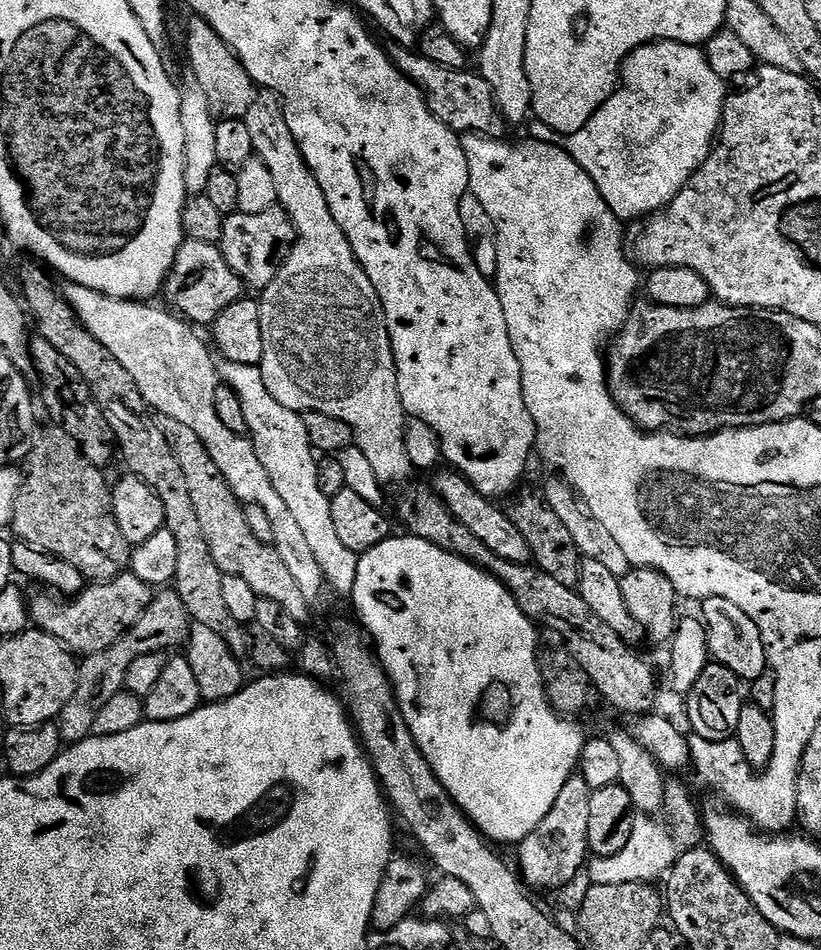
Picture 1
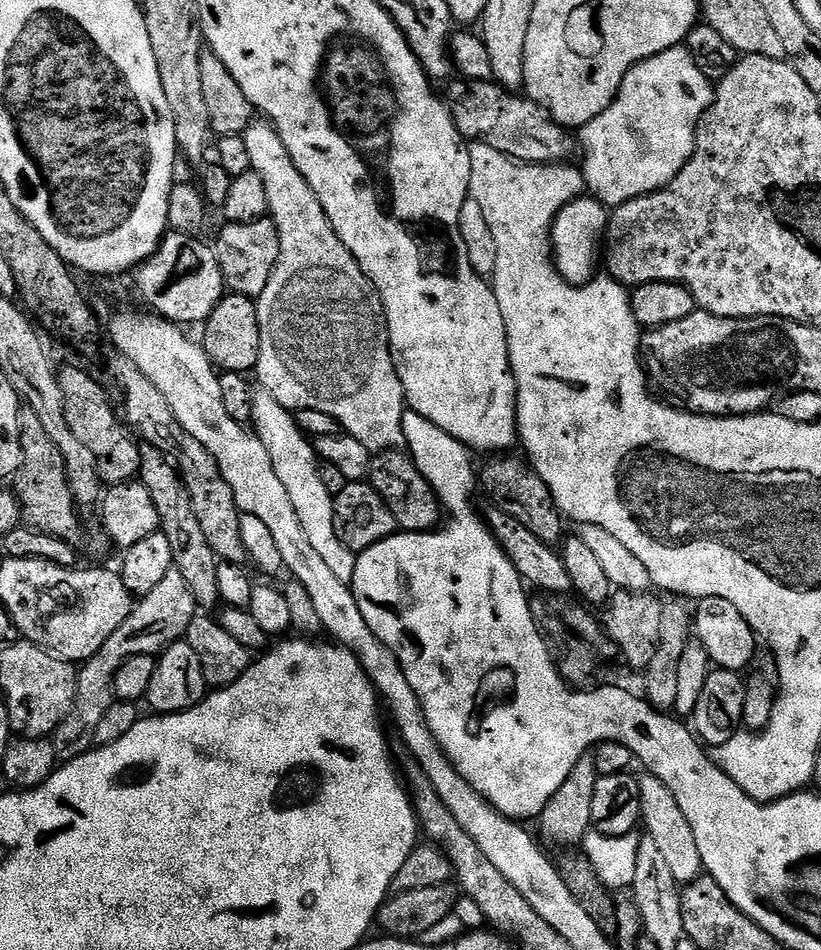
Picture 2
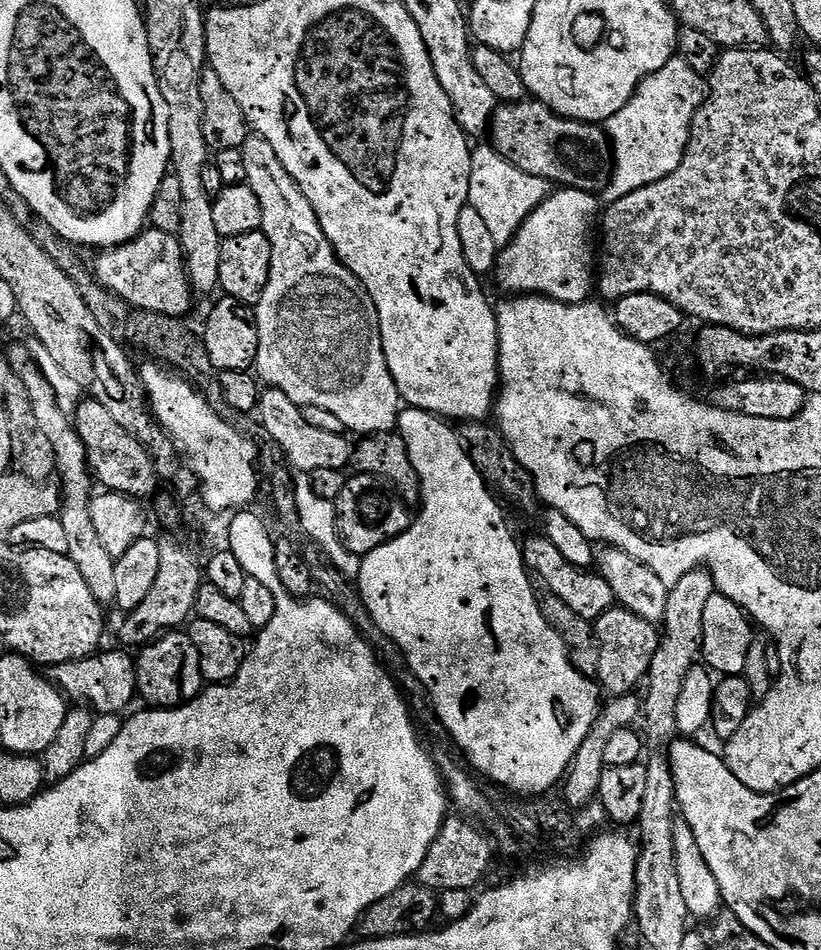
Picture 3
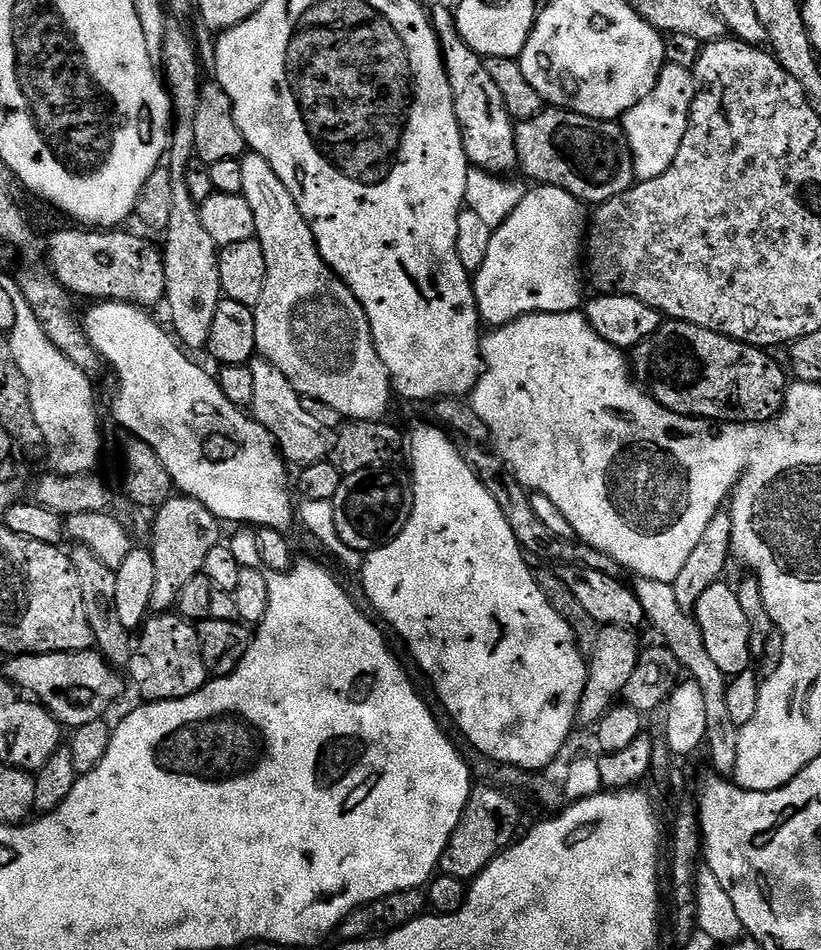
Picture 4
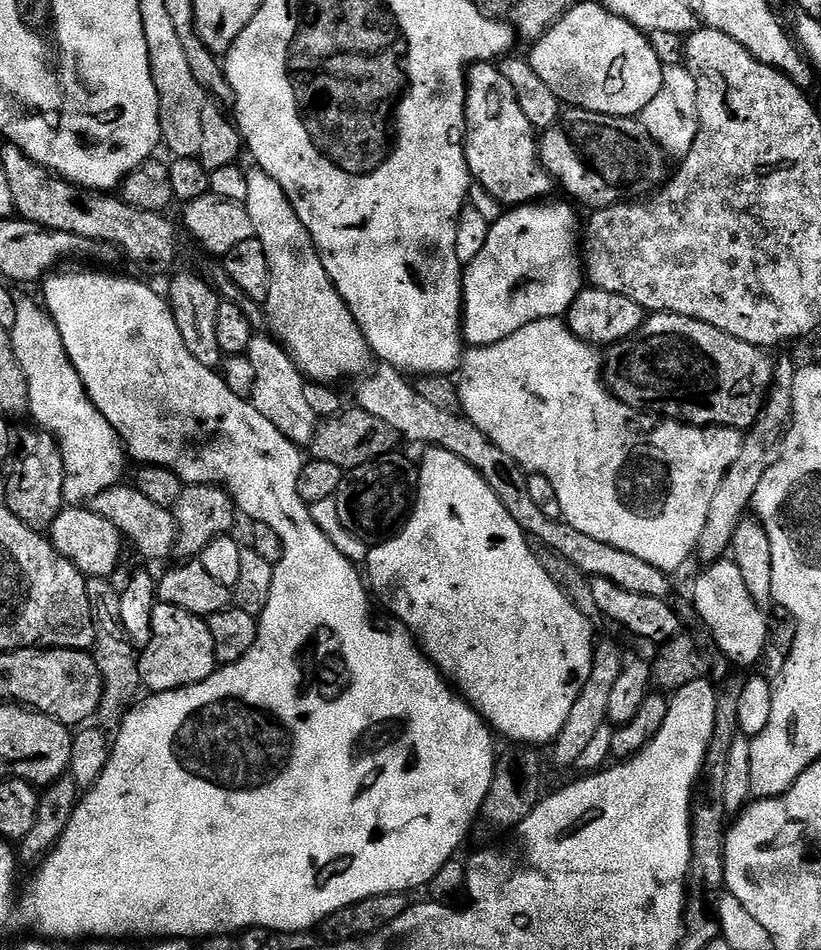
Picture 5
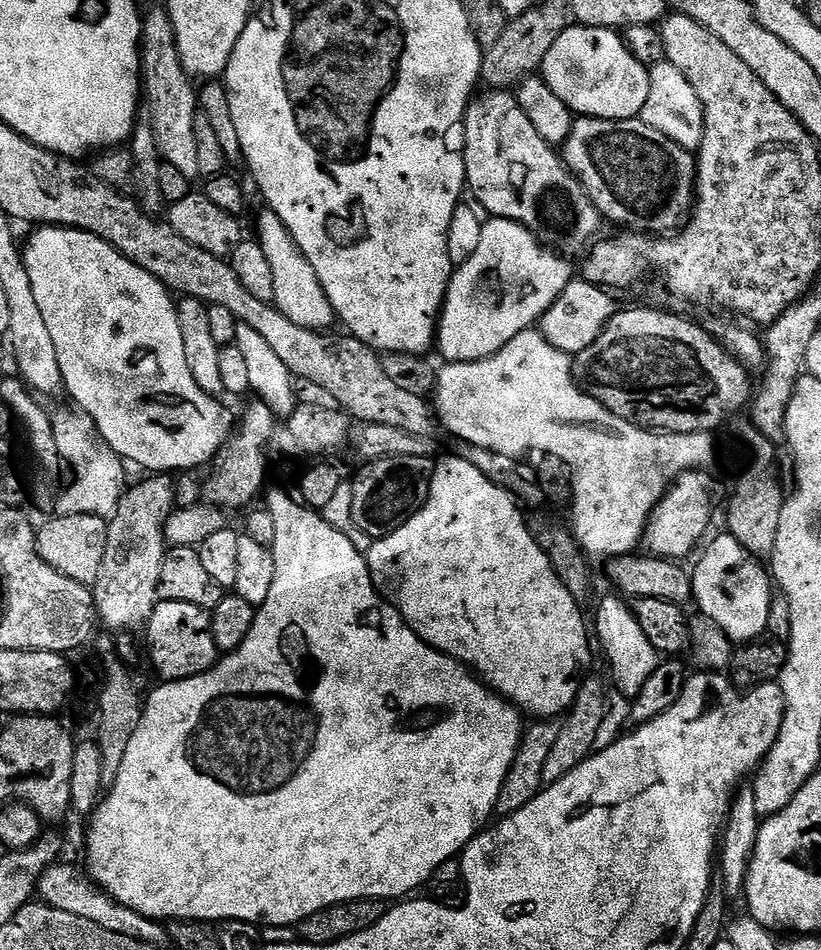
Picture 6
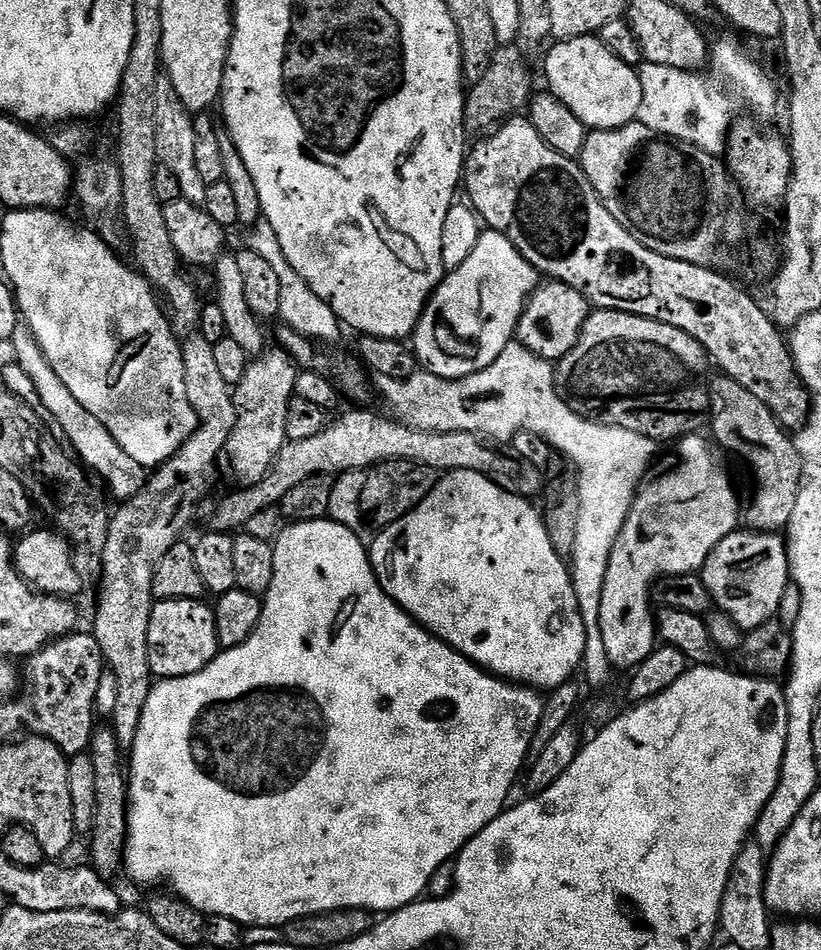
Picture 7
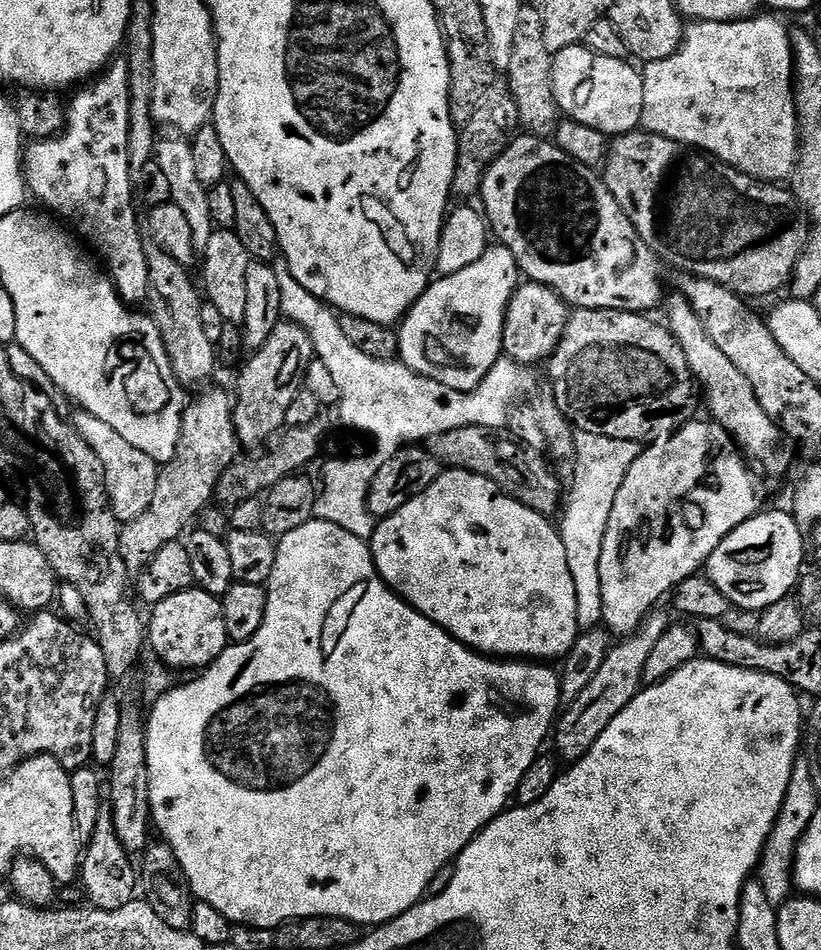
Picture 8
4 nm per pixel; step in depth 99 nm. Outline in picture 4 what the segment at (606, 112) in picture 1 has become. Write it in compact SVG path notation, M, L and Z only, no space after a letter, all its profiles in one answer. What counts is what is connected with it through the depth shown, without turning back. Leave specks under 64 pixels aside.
M665 63L655 86L630 111L624 113L622 127L628 136L632 161L636 163L637 181L658 178L670 170L688 129L688 115L692 113L696 90L696 81L689 69Z

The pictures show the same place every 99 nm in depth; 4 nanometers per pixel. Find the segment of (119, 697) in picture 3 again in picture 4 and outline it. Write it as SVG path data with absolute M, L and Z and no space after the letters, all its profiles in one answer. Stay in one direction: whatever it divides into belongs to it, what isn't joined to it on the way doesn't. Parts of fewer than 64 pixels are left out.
M97 650L86 652L29 652L22 656L12 656L9 664L2 672L3 679L15 684L21 692L41 703L53 718L65 729L75 730L78 726L86 726L86 722L94 722L107 717L112 703L120 696L124 684L120 676L108 665L108 660Z

